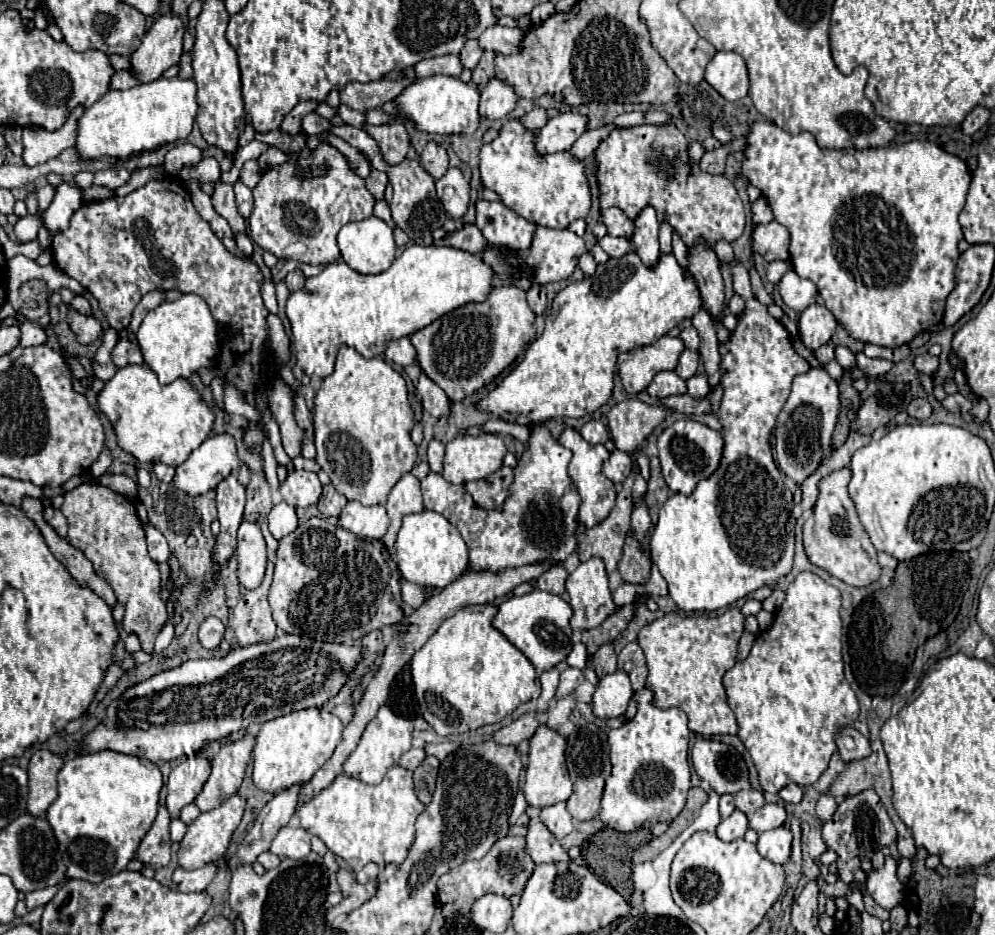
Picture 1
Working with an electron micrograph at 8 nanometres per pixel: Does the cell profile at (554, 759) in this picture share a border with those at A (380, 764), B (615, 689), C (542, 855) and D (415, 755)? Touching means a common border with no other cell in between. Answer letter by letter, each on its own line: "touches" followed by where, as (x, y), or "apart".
A: apart
B: apart
C: touches (535, 806)
D: apart

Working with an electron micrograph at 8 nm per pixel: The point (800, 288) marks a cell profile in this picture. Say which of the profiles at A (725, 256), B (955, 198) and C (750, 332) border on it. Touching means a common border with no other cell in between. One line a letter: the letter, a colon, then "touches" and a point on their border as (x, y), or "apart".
A: apart
B: touches (806, 278)
C: apart

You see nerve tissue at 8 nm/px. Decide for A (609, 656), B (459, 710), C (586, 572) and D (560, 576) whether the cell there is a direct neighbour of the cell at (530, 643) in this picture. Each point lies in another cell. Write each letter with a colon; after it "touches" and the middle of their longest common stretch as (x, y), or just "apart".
A: apart
B: touches (511, 642)
C: touches (571, 615)
D: touches (549, 592)

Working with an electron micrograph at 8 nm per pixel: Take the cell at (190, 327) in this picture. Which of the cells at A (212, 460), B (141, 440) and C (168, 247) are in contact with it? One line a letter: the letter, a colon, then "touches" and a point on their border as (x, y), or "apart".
A: apart
B: touches (159, 380)
C: touches (207, 306)

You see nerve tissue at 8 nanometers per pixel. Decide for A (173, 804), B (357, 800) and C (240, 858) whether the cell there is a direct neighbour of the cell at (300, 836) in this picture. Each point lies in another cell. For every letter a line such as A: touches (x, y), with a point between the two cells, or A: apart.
A: apart
B: touches (305, 829)
C: touches (277, 833)

